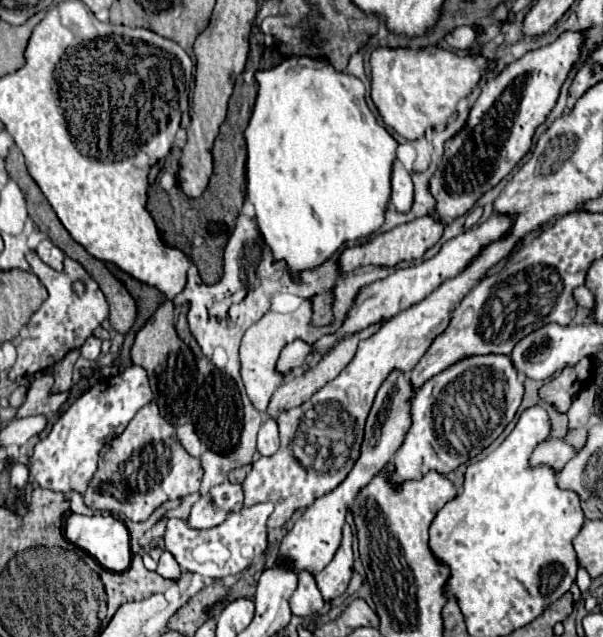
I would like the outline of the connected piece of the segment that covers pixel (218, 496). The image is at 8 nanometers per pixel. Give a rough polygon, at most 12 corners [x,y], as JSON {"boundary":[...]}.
{"boundary":[[225,481],[191,509],[189,525],[209,529],[243,507],[243,489]]}

